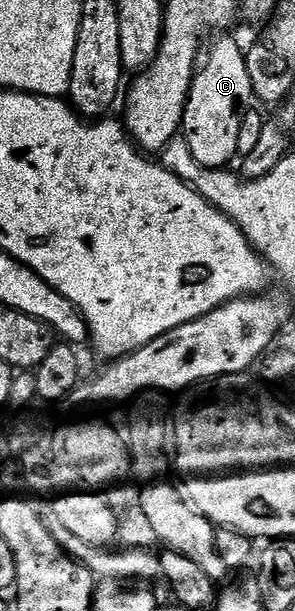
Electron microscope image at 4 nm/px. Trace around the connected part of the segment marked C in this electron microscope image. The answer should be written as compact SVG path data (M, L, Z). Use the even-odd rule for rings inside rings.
M220 35L212 50L203 58L195 71L185 103L182 136L190 147L194 159L202 167L222 169L231 166L232 157L238 154L238 131L242 131L242 119L248 104L253 104L254 94L250 83L250 71L245 50L230 35Z

